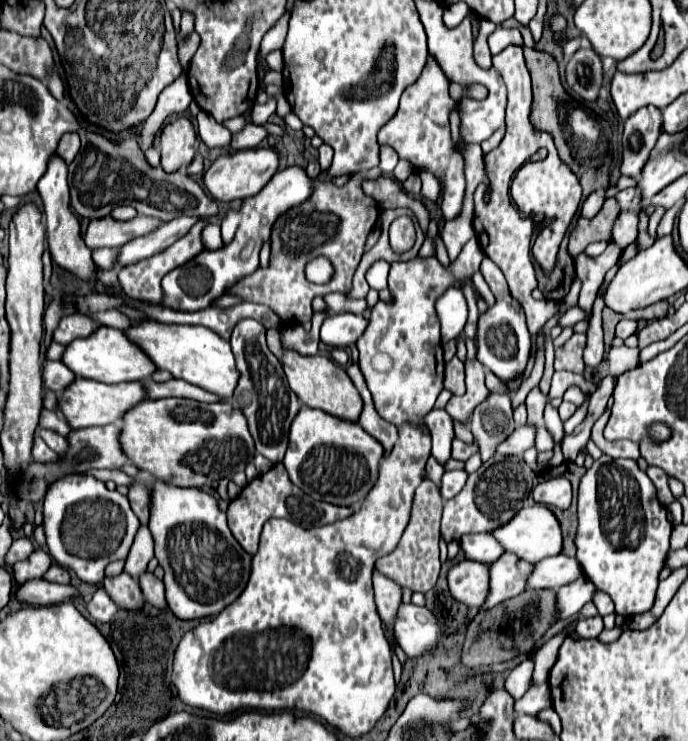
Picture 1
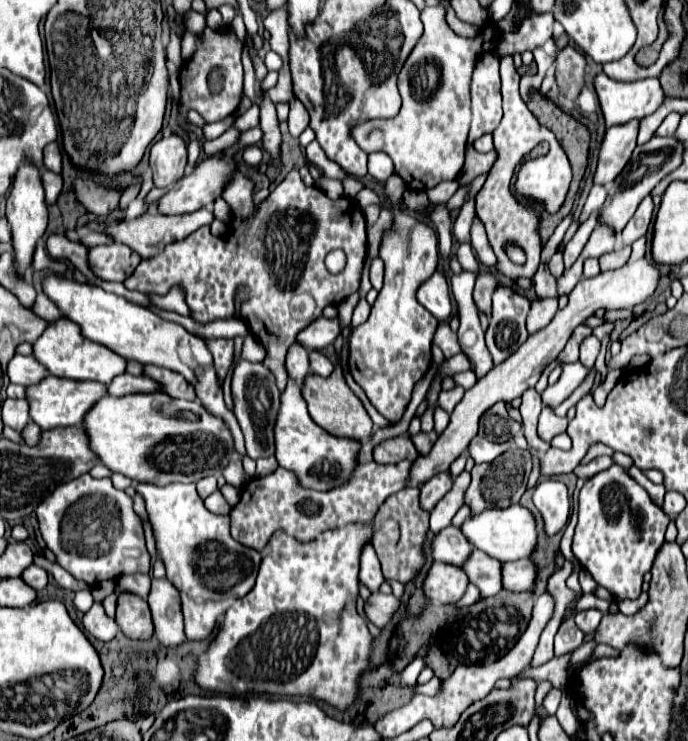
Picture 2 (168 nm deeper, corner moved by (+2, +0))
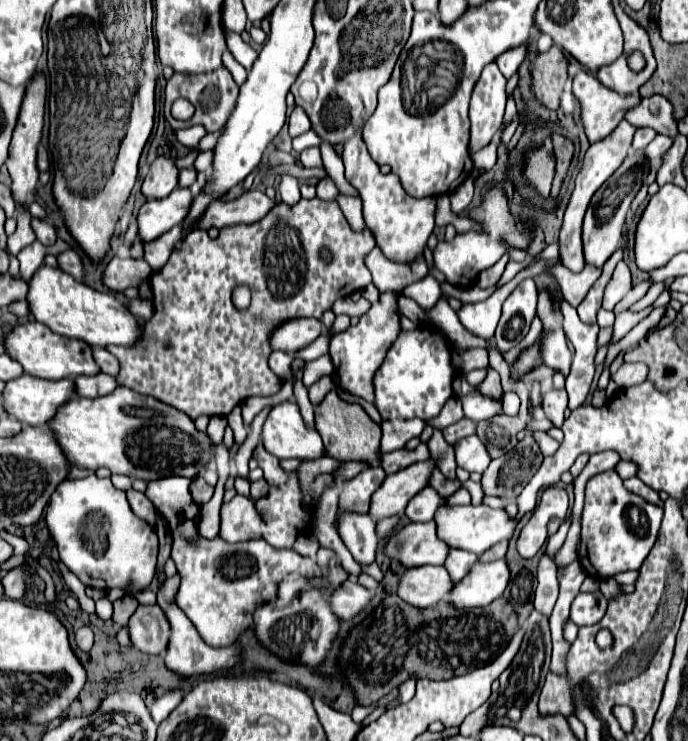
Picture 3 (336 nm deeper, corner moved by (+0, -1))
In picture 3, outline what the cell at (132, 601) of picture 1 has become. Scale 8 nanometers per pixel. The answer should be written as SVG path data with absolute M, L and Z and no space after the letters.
M139 605L129 619L133 645L147 655L161 655L169 645L169 621L159 605Z

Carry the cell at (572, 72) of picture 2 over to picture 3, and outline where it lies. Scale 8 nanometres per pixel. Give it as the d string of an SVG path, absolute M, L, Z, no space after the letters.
M557 45L545 53L537 53L531 61L531 93L547 109L559 107L567 79L567 59Z

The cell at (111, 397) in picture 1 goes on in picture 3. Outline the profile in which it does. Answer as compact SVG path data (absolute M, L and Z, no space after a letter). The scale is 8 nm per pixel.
M19 375L11 381L5 383L3 389L3 407L9 417L15 417L23 425L31 427L43 427L47 421L55 415L57 407L69 401L73 397L73 381L71 379L59 379L59 381L49 381L49 379L33 379L31 375Z

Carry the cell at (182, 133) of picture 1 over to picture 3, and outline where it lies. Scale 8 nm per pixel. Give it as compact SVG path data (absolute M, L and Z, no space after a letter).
M157 157L151 163L149 173L143 181L143 195L147 199L163 199L177 187L177 181L179 181L179 169L175 167L173 159Z

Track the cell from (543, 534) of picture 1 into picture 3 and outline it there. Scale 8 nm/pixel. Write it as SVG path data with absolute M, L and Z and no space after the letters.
M445 501L439 505L439 509L435 511L433 517L435 525L437 525L437 537L441 541L445 541L449 547L455 549L465 549L471 553L481 555L485 549L489 549L491 545L495 545L501 539L511 539L513 537L513 517L507 517L507 513L503 509L491 509L487 505L447 505Z

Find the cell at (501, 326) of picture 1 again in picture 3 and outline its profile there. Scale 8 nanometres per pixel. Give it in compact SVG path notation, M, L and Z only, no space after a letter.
M533 279L521 281L503 303L503 315L499 319L495 341L501 351L513 349L529 331L537 307L537 287Z

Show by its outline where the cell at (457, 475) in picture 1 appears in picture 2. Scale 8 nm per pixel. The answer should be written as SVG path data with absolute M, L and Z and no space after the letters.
M439 472L431 480L421 486L421 502L425 510L433 510L433 506L451 490L453 478L449 472Z

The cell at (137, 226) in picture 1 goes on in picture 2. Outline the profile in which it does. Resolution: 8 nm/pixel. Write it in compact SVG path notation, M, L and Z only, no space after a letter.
M201 208L201 210L195 210L191 214L179 214L179 216L163 216L163 214L157 214L157 212L145 212L145 214L141 214L133 220L123 218L123 220L119 220L119 224L105 226L105 234L115 242L131 246L143 258L151 258L151 256L159 254L167 242L181 240L181 238L189 236L191 232L195 232L199 226L205 226L205 224L211 224L211 222L213 222L211 208Z

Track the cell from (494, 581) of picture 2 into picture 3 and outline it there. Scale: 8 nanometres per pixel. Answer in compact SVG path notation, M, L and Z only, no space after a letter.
M451 549L447 559L445 559L445 569L449 573L449 577L453 581L461 579L463 575L467 575L469 565L473 565L477 561L477 555L469 553L469 551L461 551L461 549Z

